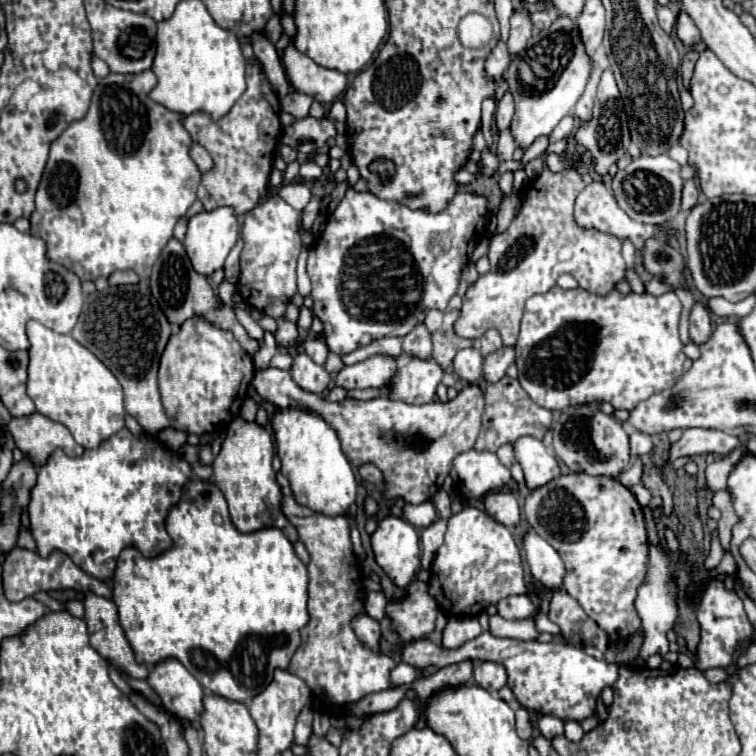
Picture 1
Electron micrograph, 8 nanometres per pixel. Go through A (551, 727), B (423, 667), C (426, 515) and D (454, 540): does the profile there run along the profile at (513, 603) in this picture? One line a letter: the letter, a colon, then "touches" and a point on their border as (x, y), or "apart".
A: apart
B: apart
C: apart
D: touches (510, 595)

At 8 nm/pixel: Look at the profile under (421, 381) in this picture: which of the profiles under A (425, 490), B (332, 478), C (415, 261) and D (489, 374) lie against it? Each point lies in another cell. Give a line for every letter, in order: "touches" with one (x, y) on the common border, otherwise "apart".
A: touches (409, 403)
B: apart
C: apart
D: apart

